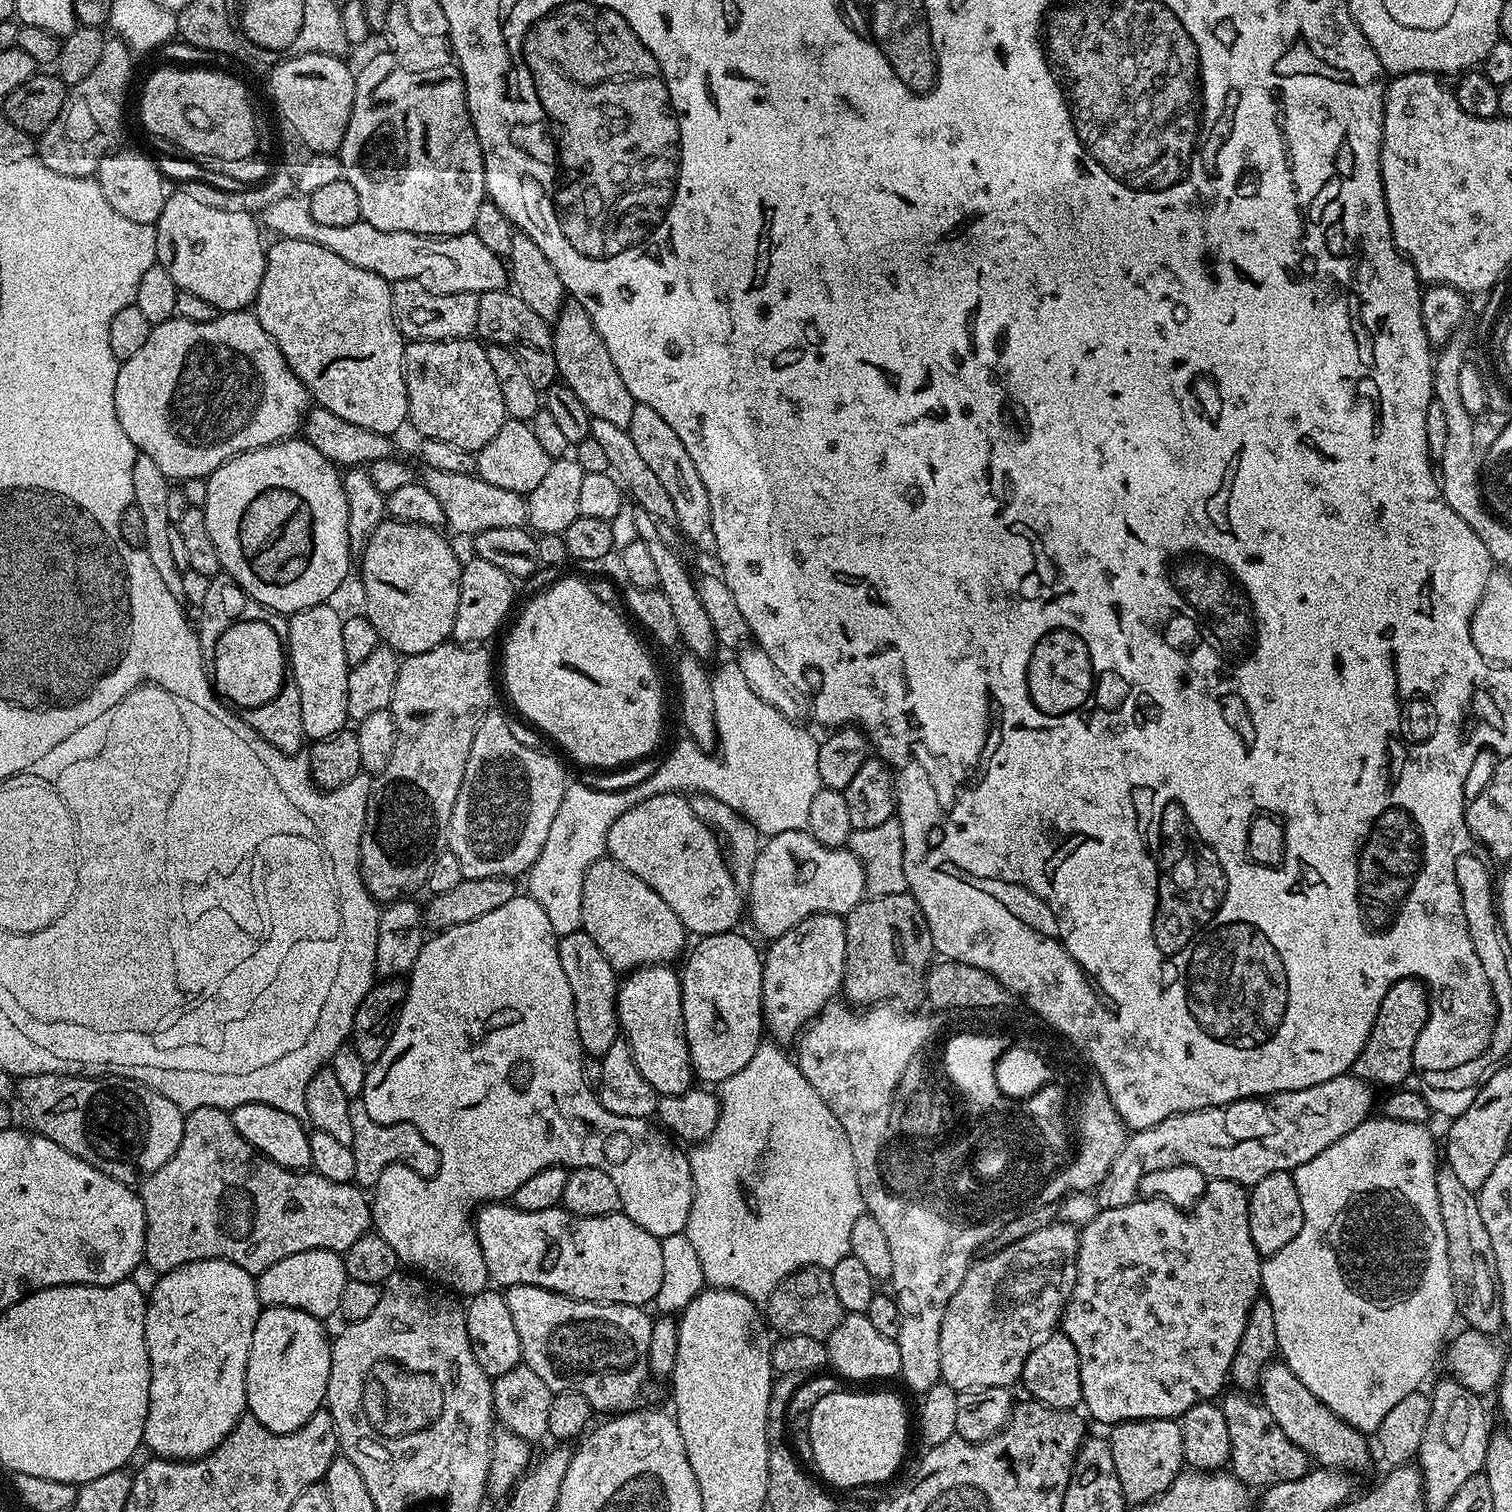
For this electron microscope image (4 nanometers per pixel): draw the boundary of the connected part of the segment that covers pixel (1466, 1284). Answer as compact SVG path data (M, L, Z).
M1447 1166L1437 1167L1438 1210L1444 1219L1446 1230L1446 1254L1450 1258L1450 1278L1456 1295L1456 1310L1467 1327L1496 1334L1501 1331L1504 1315L1500 1309L1500 1293L1496 1279L1496 1264L1492 1261L1490 1233L1482 1223L1480 1197L1462 1186L1454 1170Z

